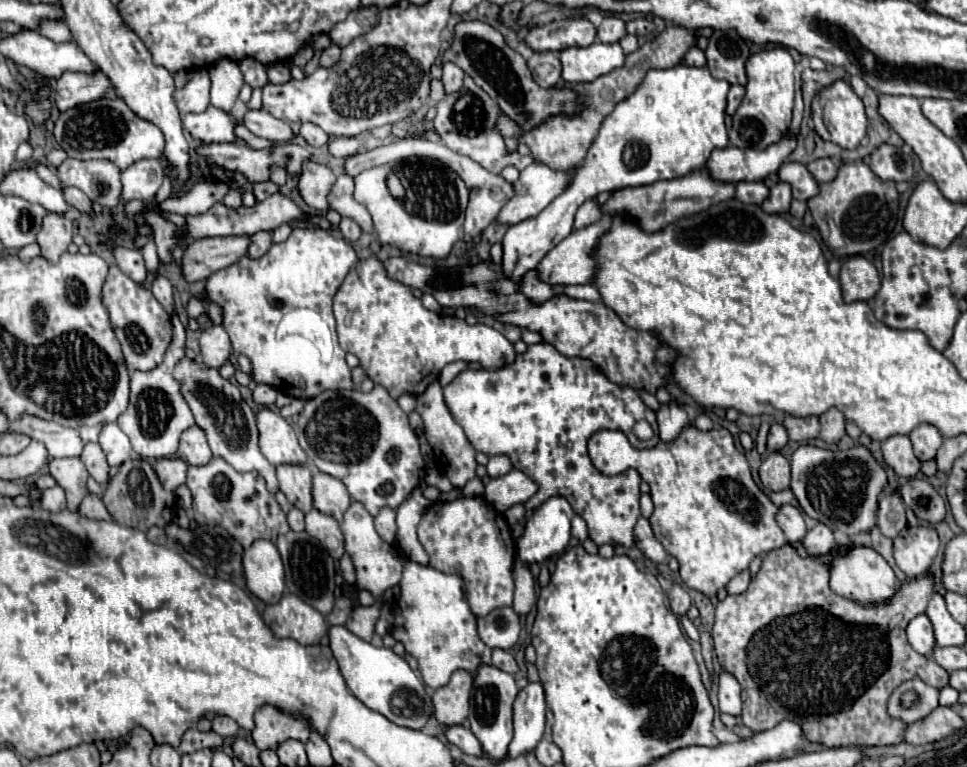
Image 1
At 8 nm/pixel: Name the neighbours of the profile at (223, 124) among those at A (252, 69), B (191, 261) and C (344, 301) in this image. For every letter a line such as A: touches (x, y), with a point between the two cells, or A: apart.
A: apart
B: apart
C: apart

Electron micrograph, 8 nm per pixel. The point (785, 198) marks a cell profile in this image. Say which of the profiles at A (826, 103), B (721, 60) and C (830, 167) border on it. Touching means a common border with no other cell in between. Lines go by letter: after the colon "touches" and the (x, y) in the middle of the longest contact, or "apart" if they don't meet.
A: apart
B: apart
C: apart

